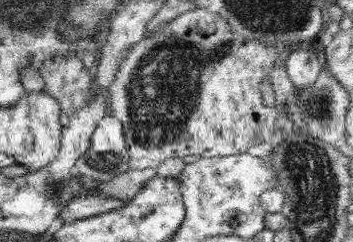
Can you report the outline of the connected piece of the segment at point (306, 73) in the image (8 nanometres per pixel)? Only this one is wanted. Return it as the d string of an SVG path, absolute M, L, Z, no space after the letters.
M302 47L298 51L292 52L283 62L286 64L286 70L289 72L291 81L297 88L299 85L315 81L323 65L317 55L317 51Z

